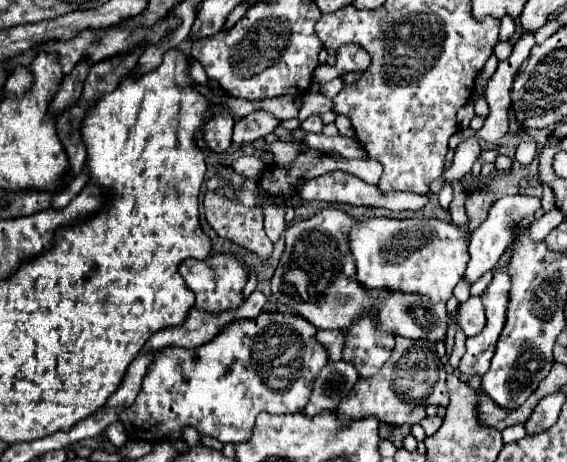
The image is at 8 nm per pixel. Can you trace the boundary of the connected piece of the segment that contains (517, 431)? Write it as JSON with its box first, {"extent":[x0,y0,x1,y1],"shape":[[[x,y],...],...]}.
{"extent":[502,425,528,443],"shape":[[[524,425],[508,427],[508,429],[502,431],[502,437],[504,437],[506,443],[510,443],[510,441],[518,441],[518,439],[522,439],[522,437],[526,437],[526,435],[528,435],[528,433],[526,433],[526,427],[524,427]]]}

